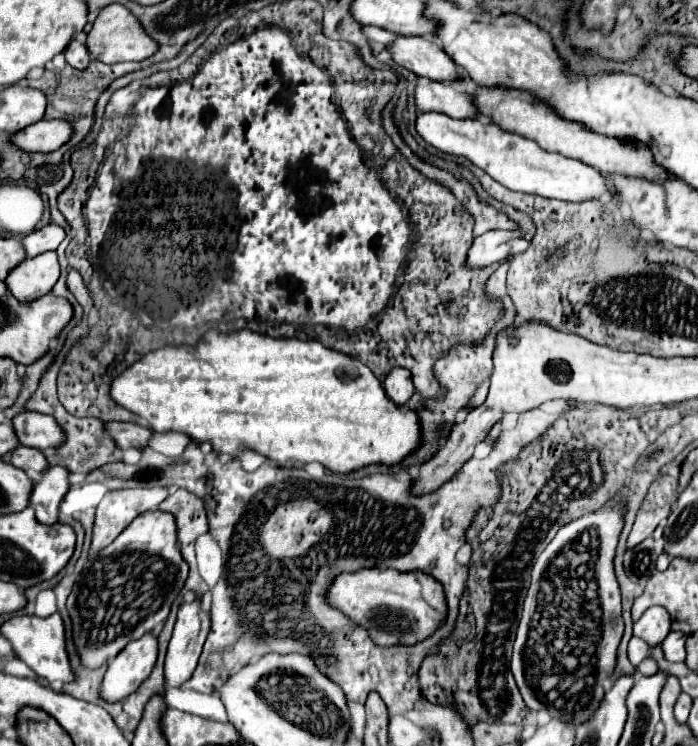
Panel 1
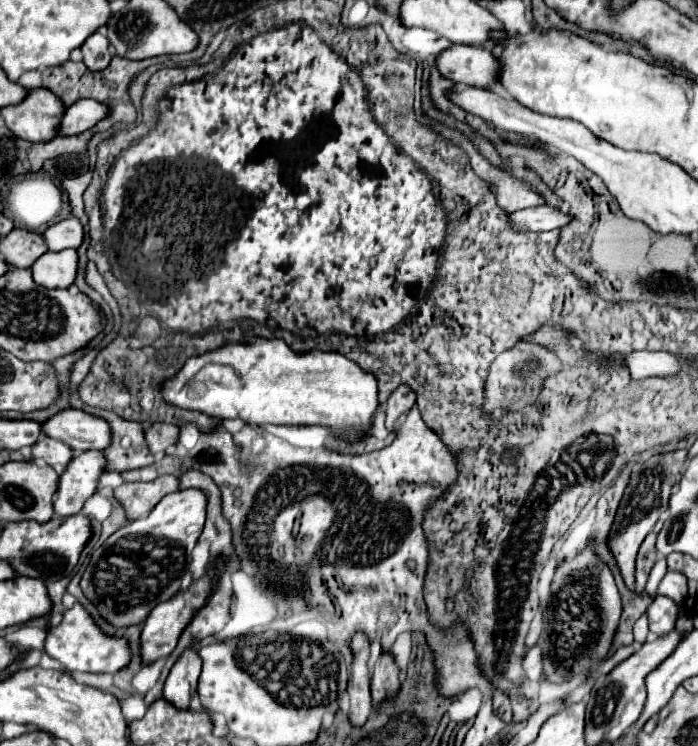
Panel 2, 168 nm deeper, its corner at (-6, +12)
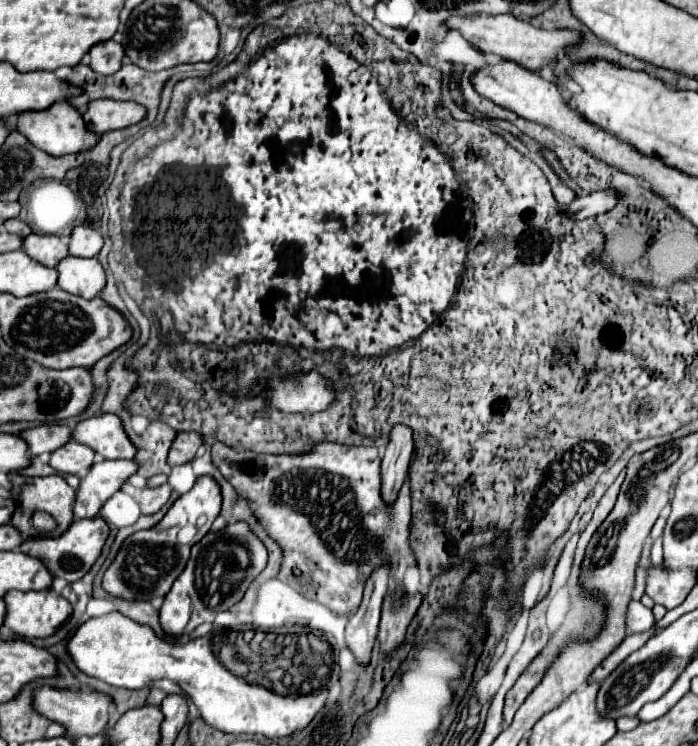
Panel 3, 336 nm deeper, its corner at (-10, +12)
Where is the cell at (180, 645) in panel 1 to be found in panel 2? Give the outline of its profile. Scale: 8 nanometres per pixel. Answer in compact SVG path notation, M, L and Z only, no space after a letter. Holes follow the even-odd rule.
M197 648L183 650L183 654L177 658L165 680L165 688L163 688L165 700L175 704L177 708L187 708L191 694L197 686L199 672L201 672L201 660Z

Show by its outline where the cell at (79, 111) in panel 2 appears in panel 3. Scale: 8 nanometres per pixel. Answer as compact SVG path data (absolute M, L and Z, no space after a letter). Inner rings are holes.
M93 100L83 118L93 132L105 134L111 130L121 130L127 126L139 124L145 116L147 116L147 108L133 100L127 100L127 102Z

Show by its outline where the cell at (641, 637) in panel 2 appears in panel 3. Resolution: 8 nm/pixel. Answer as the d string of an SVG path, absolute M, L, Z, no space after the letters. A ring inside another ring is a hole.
M631 600L629 608L627 608L625 624L627 624L627 630L631 630L631 632L645 632L653 626L653 614L641 602Z

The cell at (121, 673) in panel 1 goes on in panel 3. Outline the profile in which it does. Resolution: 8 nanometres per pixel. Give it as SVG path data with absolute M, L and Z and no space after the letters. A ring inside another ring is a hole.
M229 522L219 532L207 532L191 548L191 558L167 592L161 614L161 626L167 634L187 636L195 626L203 622L213 622L215 616L223 610L229 610L237 604L247 592L249 584L263 572L267 564L265 544L251 532L245 522Z

